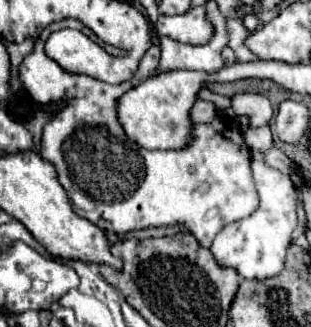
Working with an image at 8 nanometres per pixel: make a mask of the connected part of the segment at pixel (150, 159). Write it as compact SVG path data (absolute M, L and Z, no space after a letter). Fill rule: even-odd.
M42 35L40 39L36 39L32 55L24 59L20 67L20 79L34 101L38 103L66 101L68 105L62 111L58 111L54 119L46 123L40 155L56 167L60 183L66 189L68 197L72 199L72 207L80 217L116 235L126 235L130 231L152 229L152 227L180 225L180 229L196 237L198 245L210 247L212 239L222 227L252 215L254 209L258 207L258 193L250 169L250 149L244 141L238 121L226 115L216 115L210 123L195 123L192 140L184 149L148 151L136 143L130 143L114 115L116 99L122 93L126 93L126 89L132 89L146 77L154 75L158 67L158 59L160 59L158 47L150 47L140 59L138 71L130 81L124 81L120 85L108 85L88 75L70 75L62 71L56 61L46 57L44 35ZM78 197L84 199L84 209L82 205L78 205Z

